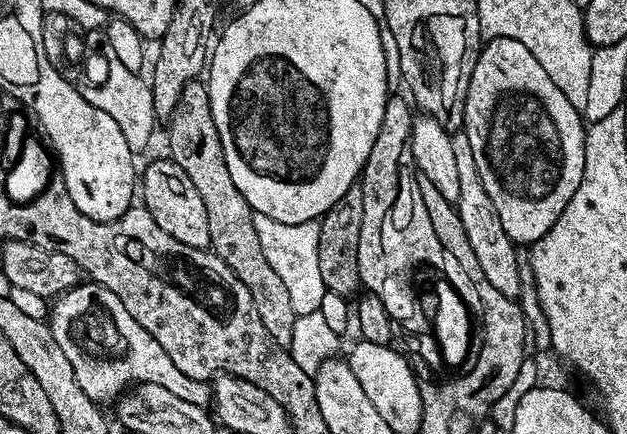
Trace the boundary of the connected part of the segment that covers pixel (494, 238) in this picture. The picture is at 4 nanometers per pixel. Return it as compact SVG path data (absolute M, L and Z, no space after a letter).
M458 129L450 136L452 153L456 157L458 175L457 209L460 221L464 225L464 233L468 233L468 245L472 245L472 253L476 253L476 261L480 261L480 269L484 269L484 277L492 281L492 286L500 289L500 293L514 297L522 287L522 275L518 272L518 255L516 245L504 233L504 225L500 225L500 216L496 213L496 205L484 190L484 181L480 181L480 173L476 170L476 160L472 157L472 145L468 145L465 131Z

